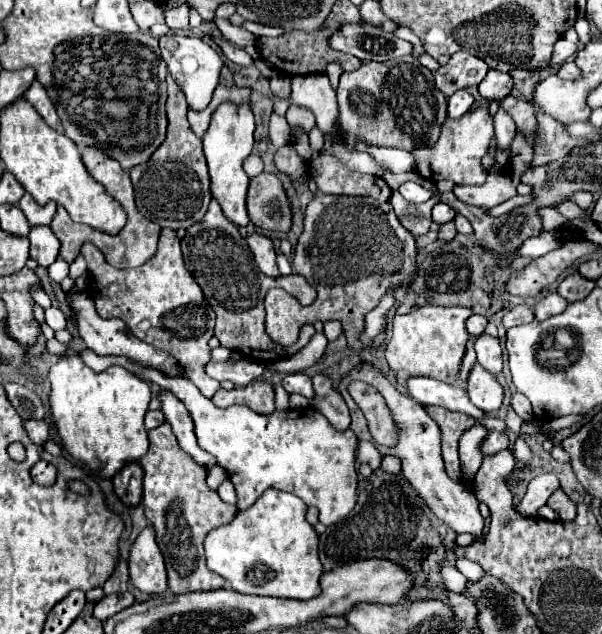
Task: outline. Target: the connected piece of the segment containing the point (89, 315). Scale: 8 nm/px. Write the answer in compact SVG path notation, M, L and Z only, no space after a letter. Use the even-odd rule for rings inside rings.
M78 293L70 307L74 311L78 311L78 333L84 339L86 347L92 349L94 353L98 353L98 355L122 355L122 357L128 357L132 363L138 363L138 367L142 367L142 369L156 369L156 371L160 371L164 375L170 375L170 377L180 377L182 375L178 361L170 353L166 353L162 349L156 349L156 347L150 347L148 343L134 337L128 331L126 323L120 323L120 319L102 319L100 315L96 315L92 297L88 293Z

